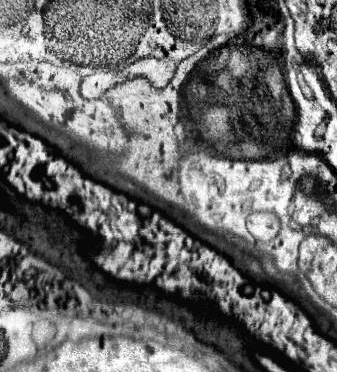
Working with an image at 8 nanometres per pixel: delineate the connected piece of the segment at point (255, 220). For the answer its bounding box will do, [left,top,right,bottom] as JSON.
[248,213,278,241]

